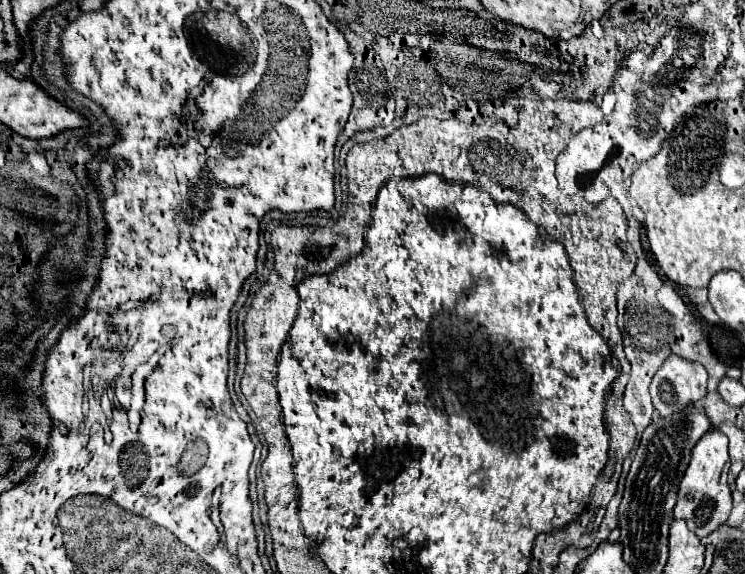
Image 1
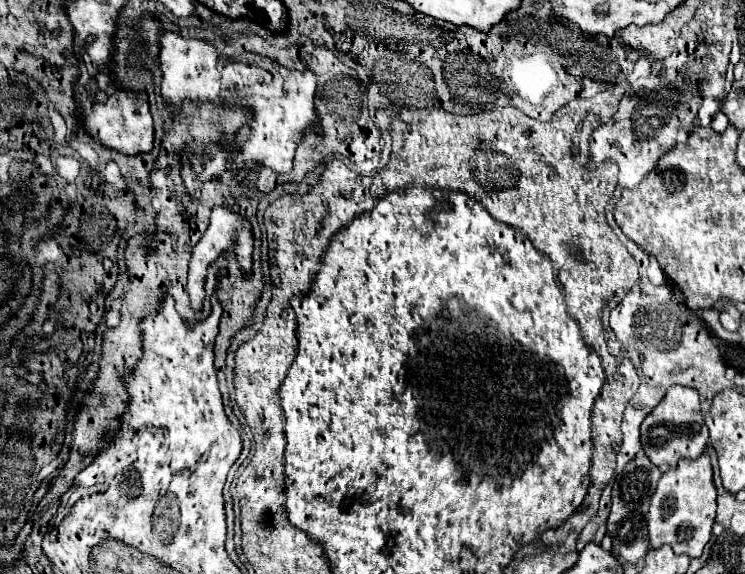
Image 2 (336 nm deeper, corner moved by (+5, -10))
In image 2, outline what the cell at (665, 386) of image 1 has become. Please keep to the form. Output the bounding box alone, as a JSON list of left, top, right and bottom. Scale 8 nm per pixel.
[641,386,707,468]

